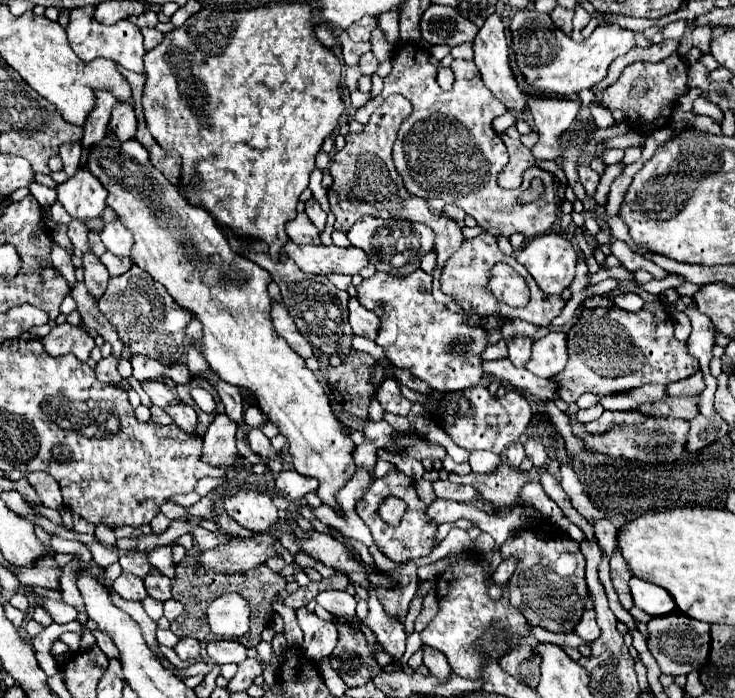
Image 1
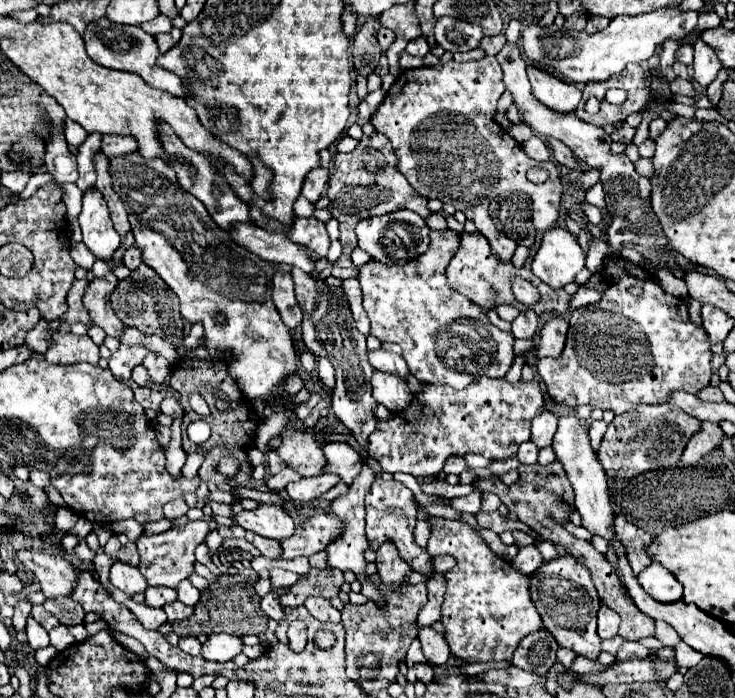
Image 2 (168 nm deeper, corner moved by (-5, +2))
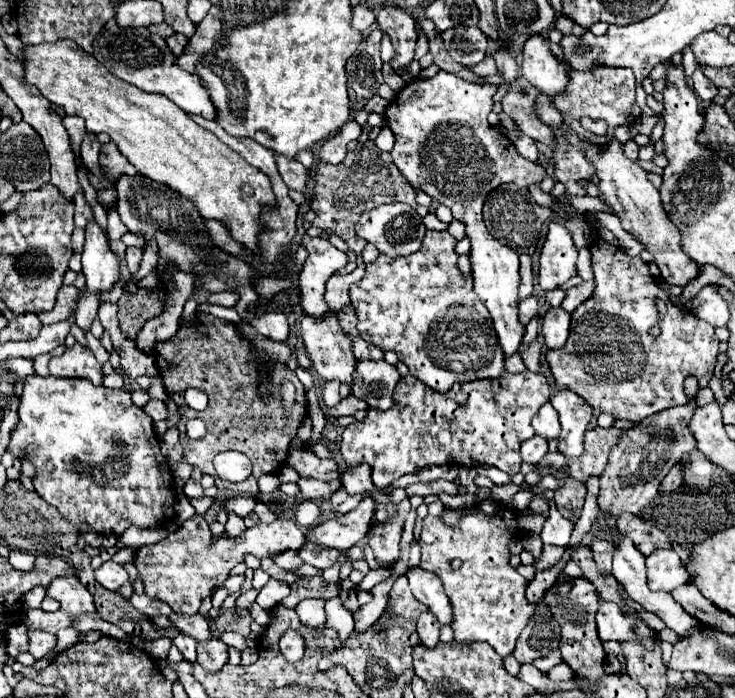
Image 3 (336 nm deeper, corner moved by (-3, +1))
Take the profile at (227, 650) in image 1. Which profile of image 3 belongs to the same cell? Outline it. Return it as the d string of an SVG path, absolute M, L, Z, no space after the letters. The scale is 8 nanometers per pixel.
M221 639L201 641L197 645L197 663L211 673L217 673L227 663L227 645Z

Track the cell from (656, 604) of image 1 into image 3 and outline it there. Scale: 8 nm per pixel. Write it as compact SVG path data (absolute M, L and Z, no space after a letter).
M657 549L649 557L645 557L645 563L647 583L653 591L671 593L675 587L685 585L689 581L687 569L673 549Z

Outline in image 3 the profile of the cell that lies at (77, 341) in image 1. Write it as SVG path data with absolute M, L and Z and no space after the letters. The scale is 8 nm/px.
M79 343L65 349L63 355L53 357L49 361L49 373L53 377L83 377L89 379L93 385L103 383L101 363L89 349L81 347Z

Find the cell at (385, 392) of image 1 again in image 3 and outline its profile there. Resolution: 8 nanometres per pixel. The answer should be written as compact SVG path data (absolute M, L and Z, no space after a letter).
M357 361L357 371L353 373L353 395L363 399L369 407L389 409L393 405L393 391L399 383L399 373L395 365L381 361Z

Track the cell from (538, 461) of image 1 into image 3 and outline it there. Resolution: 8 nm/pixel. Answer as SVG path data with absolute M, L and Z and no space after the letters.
M545 403L537 415L533 417L533 429L537 435L545 437L545 439L555 439L561 433L561 425L559 425L559 417L557 411L553 409L551 403Z

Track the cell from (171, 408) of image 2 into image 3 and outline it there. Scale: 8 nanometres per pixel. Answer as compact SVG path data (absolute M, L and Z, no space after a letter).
M149 401L143 411L153 419L153 421L163 421L167 417L167 407L163 401Z

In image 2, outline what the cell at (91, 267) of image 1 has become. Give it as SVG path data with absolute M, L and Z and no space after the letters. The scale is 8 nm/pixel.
M113 274L101 276L101 278L93 278L85 290L83 296L83 304L89 310L93 322L97 326L101 326L107 336L113 336L117 340L121 340L123 334L123 322L115 316L115 312L109 306L109 294L115 290L117 286L117 278Z

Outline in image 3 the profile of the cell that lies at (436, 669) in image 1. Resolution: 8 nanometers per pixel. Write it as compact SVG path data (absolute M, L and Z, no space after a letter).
M425 611L421 613L419 621L417 621L417 633L419 633L419 639L425 647L435 647L439 643L439 621L437 617L433 617L433 613Z

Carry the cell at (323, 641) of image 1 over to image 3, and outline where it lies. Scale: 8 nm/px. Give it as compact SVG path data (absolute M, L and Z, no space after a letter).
M305 599L297 605L297 615L299 621L305 627L321 627L325 623L325 609L323 609L325 601L323 599Z

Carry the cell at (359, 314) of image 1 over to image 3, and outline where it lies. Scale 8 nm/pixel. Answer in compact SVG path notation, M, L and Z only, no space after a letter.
M365 263L357 265L357 269L349 275L333 275L327 281L327 303L333 311L339 311L349 301L349 285L357 283L365 275Z

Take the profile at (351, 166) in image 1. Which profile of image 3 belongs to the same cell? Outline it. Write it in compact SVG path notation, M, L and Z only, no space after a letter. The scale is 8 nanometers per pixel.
M373 141L359 143L355 151L349 151L347 159L339 165L329 165L319 161L315 165L313 181L315 181L315 187L311 197L311 209L317 215L313 221L313 227L339 235L353 253L361 253L363 247L367 245L365 240L355 235L355 229L353 229L363 209L373 209L381 203L391 203L391 201L401 201L411 207L417 207L413 187L405 181L405 177L401 177L401 173L397 173L397 167L393 165L391 155L377 149Z

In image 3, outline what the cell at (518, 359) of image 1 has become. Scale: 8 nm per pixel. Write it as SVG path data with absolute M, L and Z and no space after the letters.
M529 295L529 297L525 297L521 303L519 303L519 311L521 311L521 323L523 325L527 325L531 319L533 319L533 315L537 315L537 311L539 311L539 303L537 303L539 299L537 299L537 295Z

